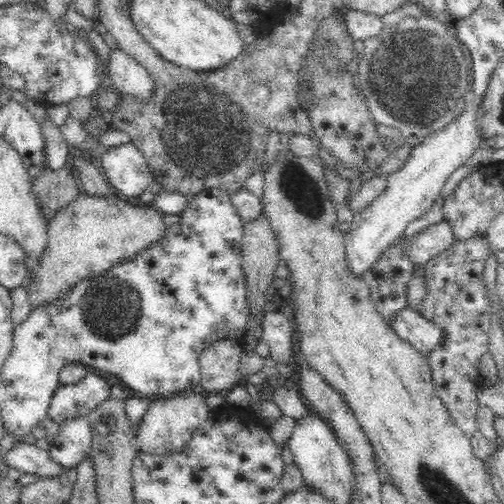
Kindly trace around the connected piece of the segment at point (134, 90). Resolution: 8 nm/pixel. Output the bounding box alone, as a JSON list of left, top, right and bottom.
[105,46,154,100]

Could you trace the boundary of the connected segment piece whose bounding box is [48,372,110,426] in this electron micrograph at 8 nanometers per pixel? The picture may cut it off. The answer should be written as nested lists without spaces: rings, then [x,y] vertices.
[[[86,373],[74,384],[60,384],[52,395],[48,410],[59,426],[66,419],[87,416],[98,404],[110,397],[110,385],[99,375]]]

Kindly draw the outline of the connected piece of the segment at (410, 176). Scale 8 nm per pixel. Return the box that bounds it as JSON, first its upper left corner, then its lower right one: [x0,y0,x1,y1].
[344,106,485,276]

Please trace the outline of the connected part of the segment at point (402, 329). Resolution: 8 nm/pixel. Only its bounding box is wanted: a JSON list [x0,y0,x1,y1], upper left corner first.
[388,307,445,355]

